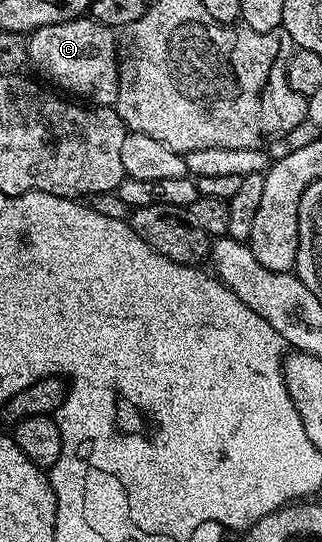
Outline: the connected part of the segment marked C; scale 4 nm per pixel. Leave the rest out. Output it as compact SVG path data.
M89 18L38 28L28 36L28 60L48 79L55 80L63 88L63 93L71 92L66 94L79 101L89 102L94 106L113 106L116 102L118 46L115 29L106 28L100 22Z

